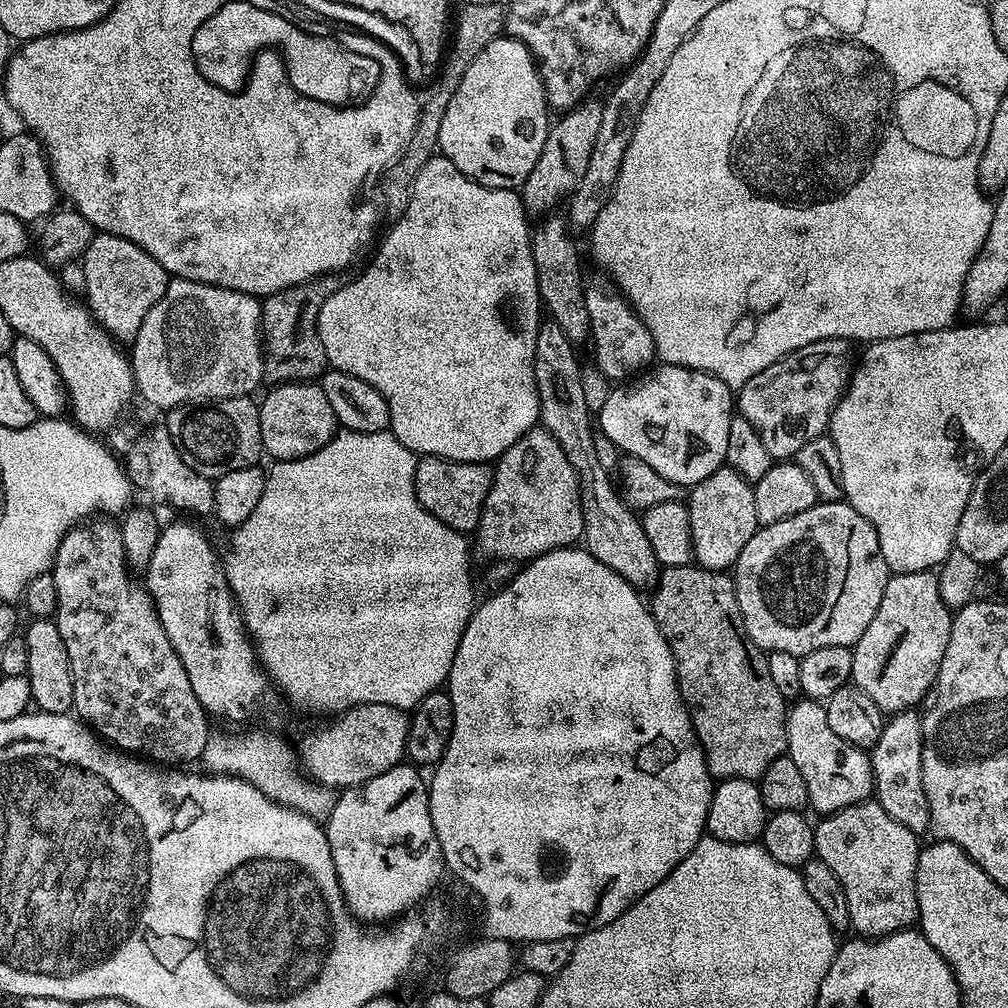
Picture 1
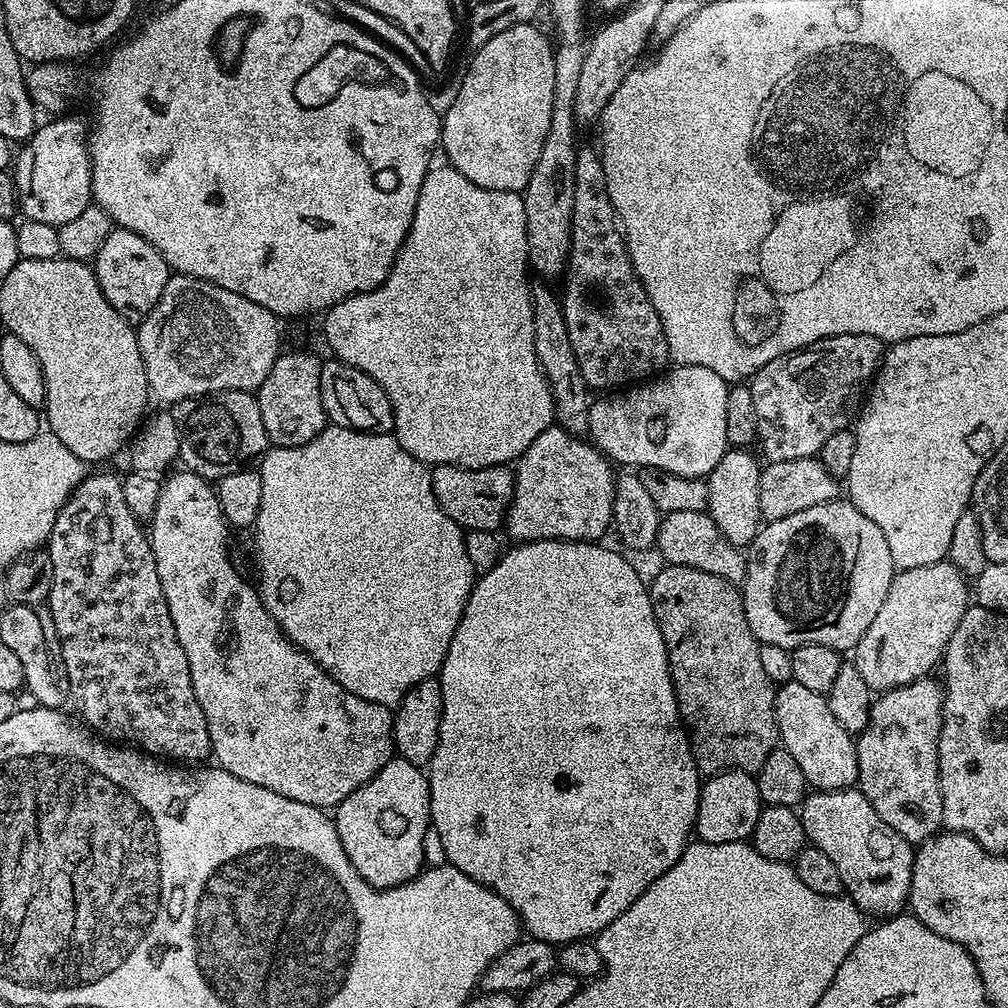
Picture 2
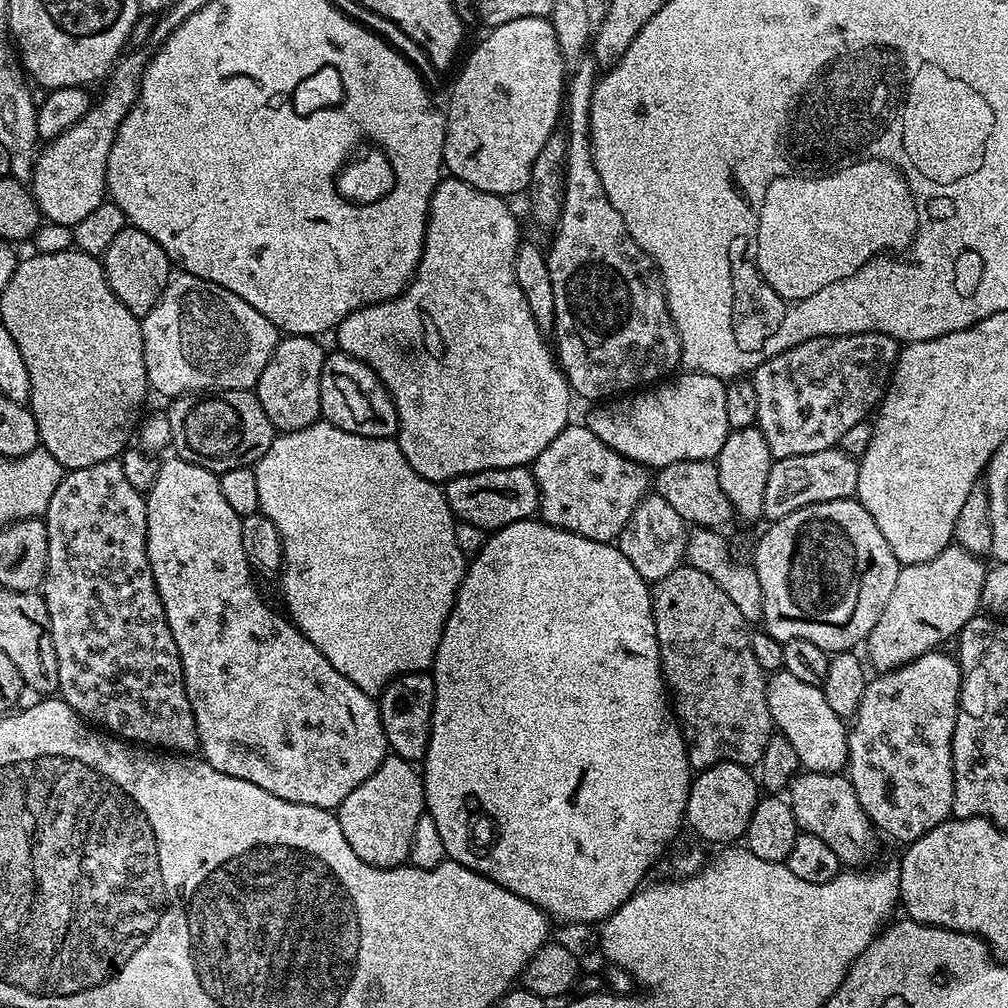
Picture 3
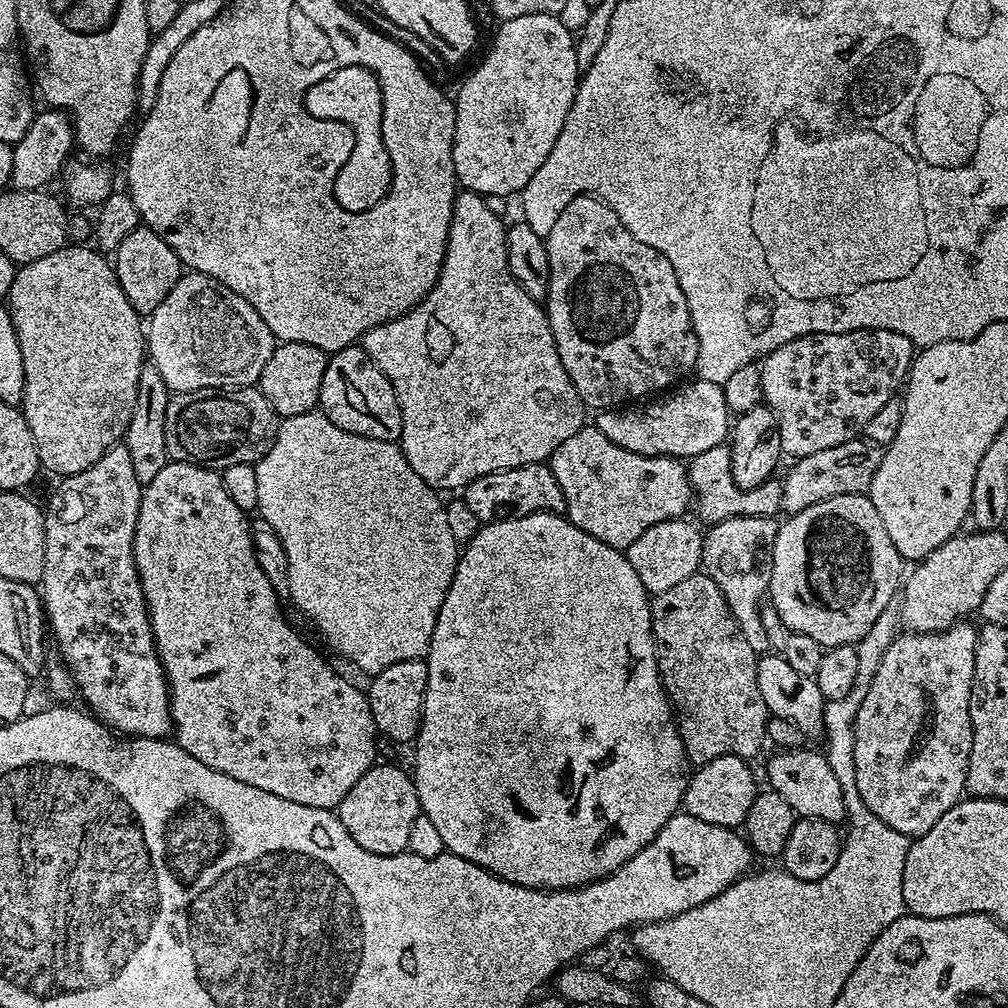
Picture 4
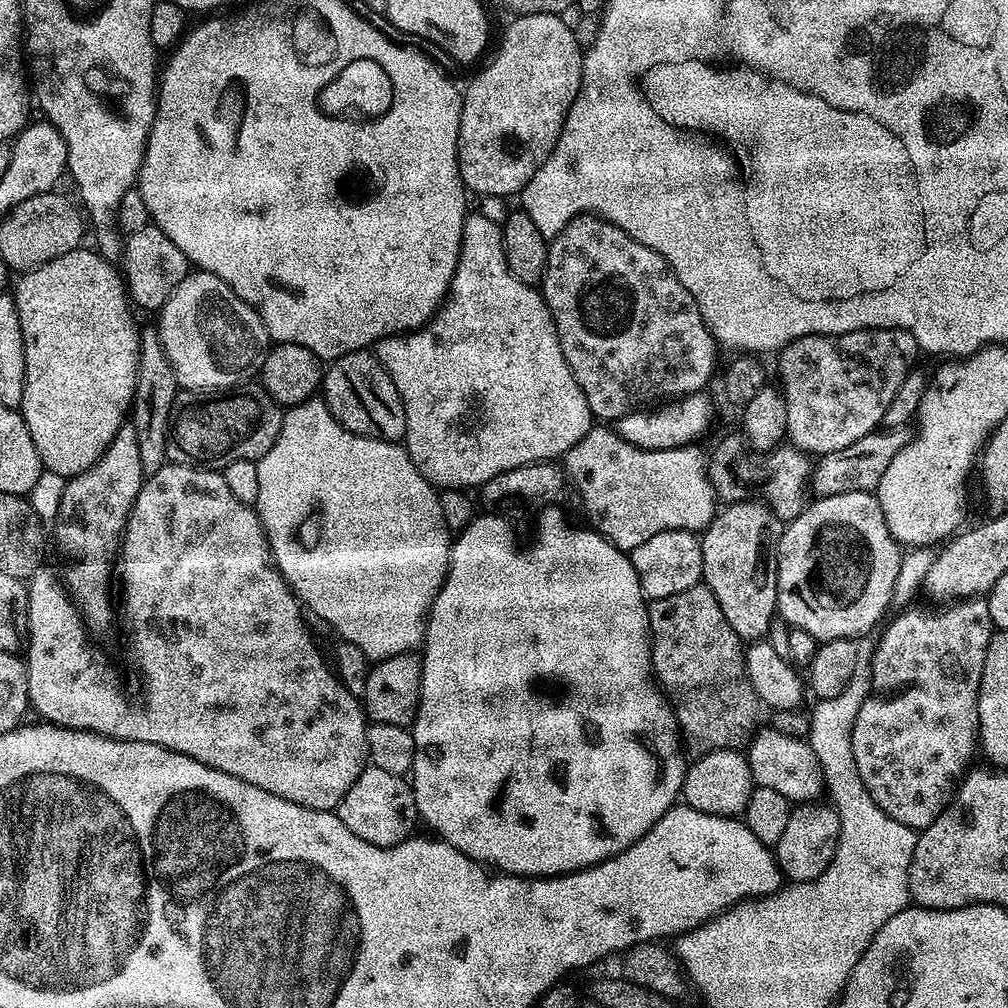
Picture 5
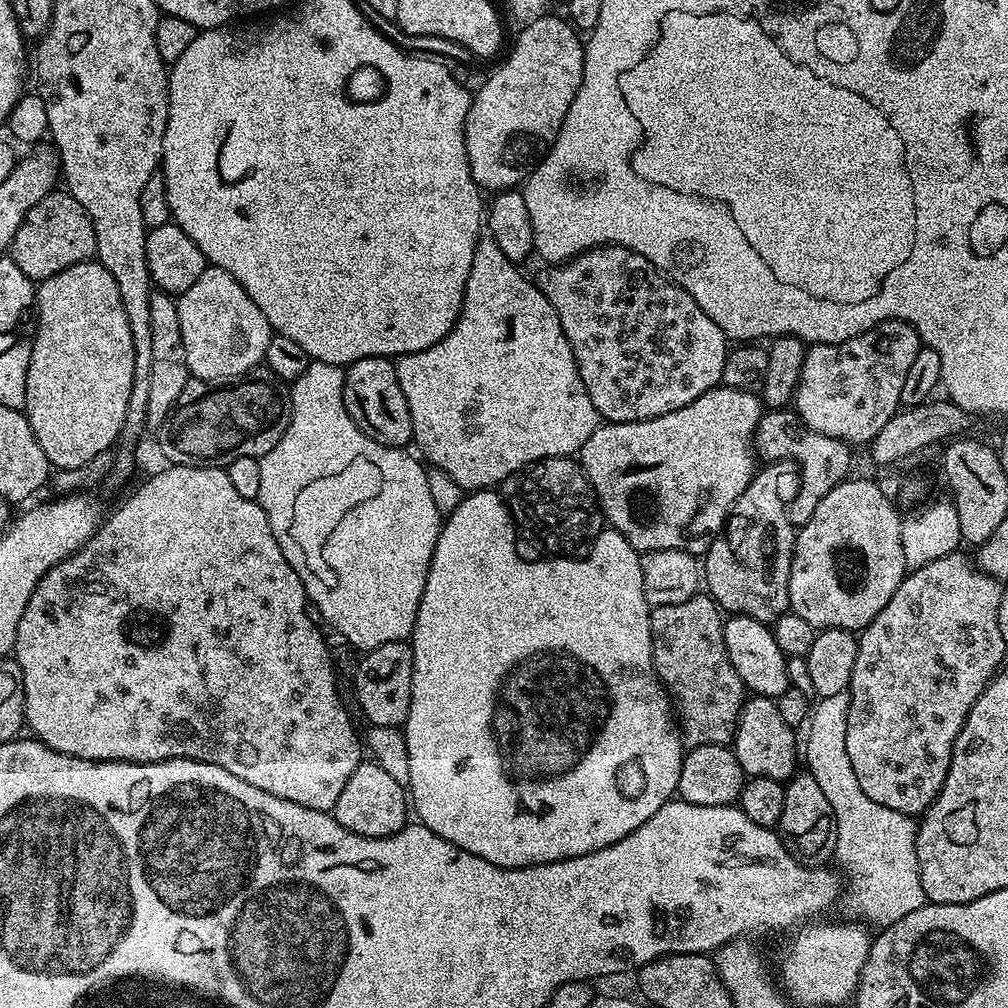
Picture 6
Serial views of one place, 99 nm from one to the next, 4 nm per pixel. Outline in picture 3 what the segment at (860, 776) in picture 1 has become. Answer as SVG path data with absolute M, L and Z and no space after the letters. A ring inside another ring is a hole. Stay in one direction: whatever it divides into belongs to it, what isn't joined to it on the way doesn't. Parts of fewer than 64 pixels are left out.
M783 670L771 673L767 681L766 702L770 706L773 725L779 735L794 746L801 769L805 772L843 773L848 766L849 729L826 702L823 687L809 686Z

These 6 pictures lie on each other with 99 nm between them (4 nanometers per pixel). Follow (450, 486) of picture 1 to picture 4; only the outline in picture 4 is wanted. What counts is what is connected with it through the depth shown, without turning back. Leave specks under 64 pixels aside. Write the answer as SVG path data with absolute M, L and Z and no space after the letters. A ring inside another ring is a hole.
M547 463L507 468L494 474L486 474L482 478L474 478L474 482L463 489L462 499L481 522L506 520L509 516L525 516L531 512L566 513L562 486L558 486L558 478L554 478Z

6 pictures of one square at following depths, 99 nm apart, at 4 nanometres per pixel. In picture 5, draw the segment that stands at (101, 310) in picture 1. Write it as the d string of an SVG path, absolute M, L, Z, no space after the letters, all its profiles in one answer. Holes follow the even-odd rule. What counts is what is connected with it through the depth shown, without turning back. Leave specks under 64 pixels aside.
M149 222L144 229L127 233L122 270L135 307L158 310L166 302L166 298L174 294L174 286L178 286L178 282L188 276L190 265L186 254L182 254L182 250L178 250L178 246L174 246L174 242L170 242L170 238L162 234L162 230L158 230L155 224Z

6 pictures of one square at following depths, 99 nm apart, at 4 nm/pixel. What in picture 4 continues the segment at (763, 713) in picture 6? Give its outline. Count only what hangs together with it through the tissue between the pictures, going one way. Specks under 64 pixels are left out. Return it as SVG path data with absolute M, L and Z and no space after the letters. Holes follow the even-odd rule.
M801 746L791 750L780 750L768 760L768 784L771 791L777 792L786 802L790 802L797 817L822 818L826 822L839 825L845 819L844 788L830 770L828 759L823 751Z

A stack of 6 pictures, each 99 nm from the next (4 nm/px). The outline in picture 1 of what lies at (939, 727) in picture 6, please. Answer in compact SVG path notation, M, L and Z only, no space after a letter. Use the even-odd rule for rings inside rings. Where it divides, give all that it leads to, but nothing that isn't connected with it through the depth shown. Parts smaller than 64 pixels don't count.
M915 711L897 712L885 723L878 742L870 750L872 761L872 787L874 799L906 830L917 834L929 831L932 819L922 784L922 752L924 750L924 725Z

